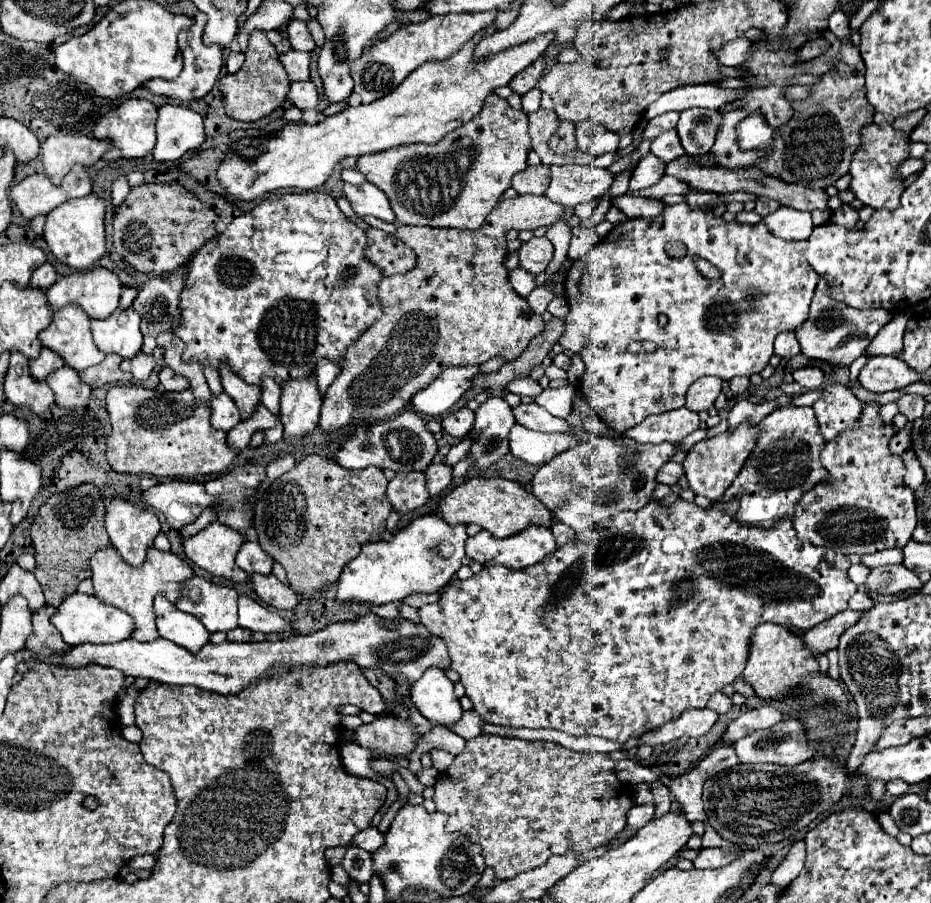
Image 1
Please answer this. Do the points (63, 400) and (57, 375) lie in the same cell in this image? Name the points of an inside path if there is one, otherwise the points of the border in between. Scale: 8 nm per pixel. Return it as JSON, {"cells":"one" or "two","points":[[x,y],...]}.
{"cells":"one","points":[[61,387]]}

